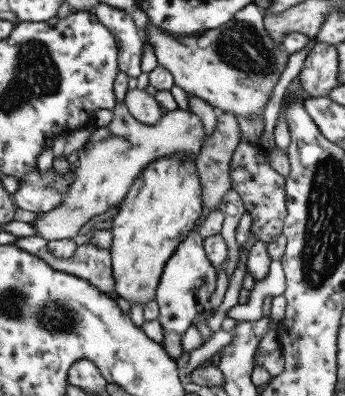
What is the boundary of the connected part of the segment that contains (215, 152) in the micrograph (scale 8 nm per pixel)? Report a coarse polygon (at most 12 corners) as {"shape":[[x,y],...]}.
{"shape":[[233,114],[216,116],[194,162],[203,211],[231,187],[230,161],[240,142]]}

